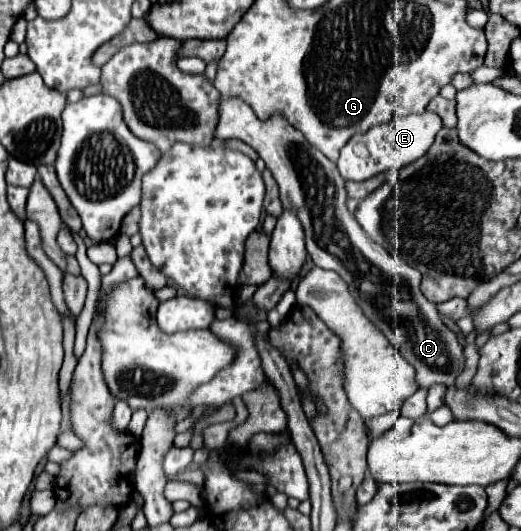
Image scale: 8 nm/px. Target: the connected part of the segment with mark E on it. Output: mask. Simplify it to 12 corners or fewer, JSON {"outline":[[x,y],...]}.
{"outline":[[434,112],[392,118],[340,150],[344,180],[400,170],[432,146]]}

